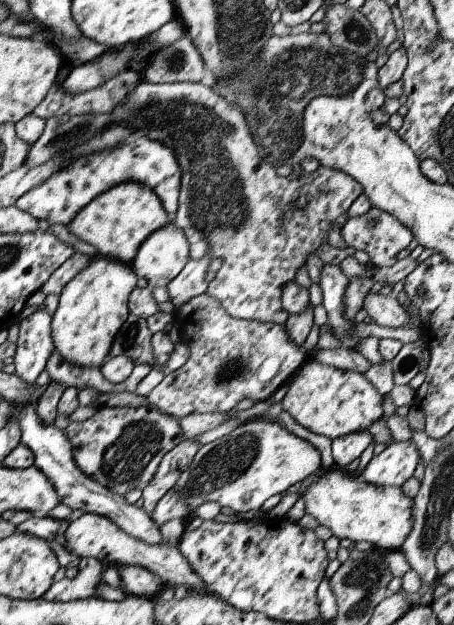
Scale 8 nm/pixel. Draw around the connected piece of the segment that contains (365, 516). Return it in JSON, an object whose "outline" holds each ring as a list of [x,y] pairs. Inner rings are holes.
{"outline":[[[337,467],[329,472],[321,470],[316,477],[307,492],[300,495],[307,514],[327,526],[340,540],[347,538],[355,543],[367,540],[383,552],[401,550],[413,530],[414,498],[409,498],[401,487],[367,484]]]}

